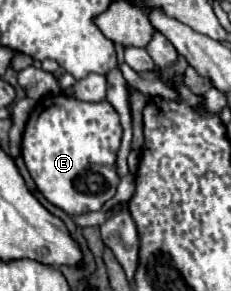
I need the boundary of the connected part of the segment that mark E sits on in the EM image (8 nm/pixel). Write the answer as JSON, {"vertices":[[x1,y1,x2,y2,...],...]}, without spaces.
{"vertices":[[59,94,37,102,23,134,21,156,39,192,69,216,77,216,101,210,115,196,119,184,115,158,121,134,119,116,107,100,93,104]]}

